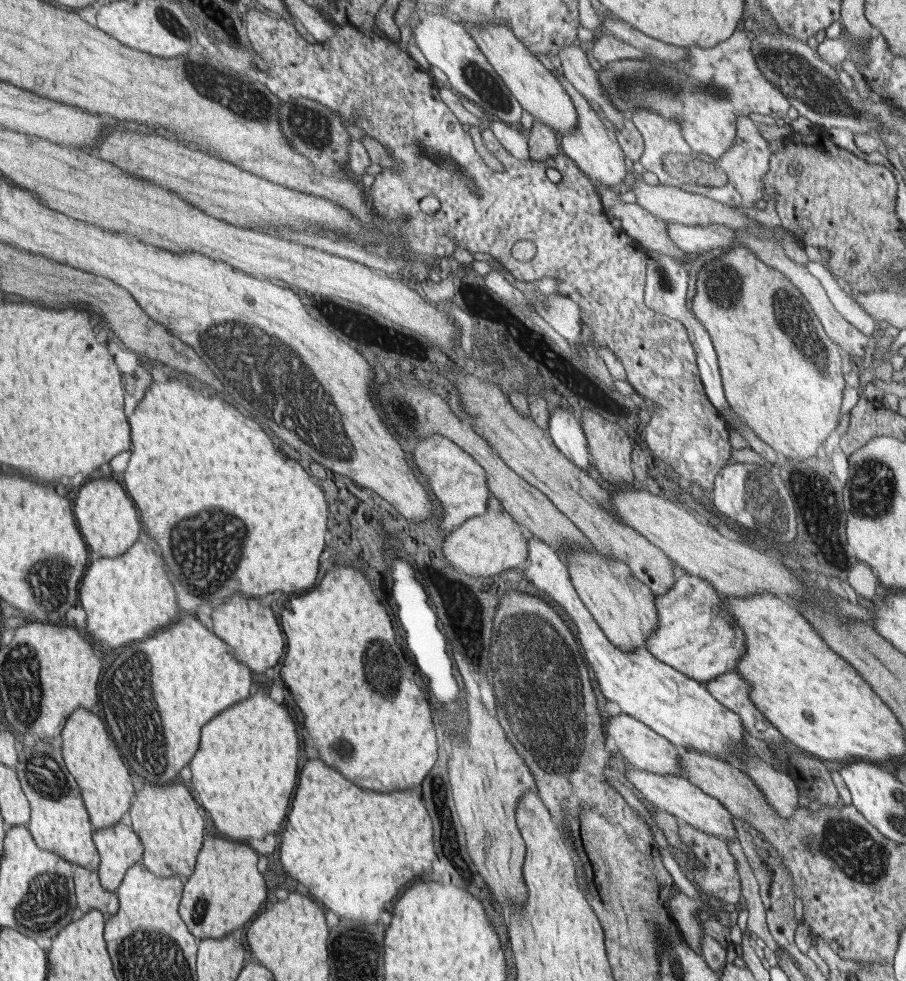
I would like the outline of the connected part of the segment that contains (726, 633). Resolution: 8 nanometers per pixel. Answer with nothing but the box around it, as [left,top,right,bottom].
[646,575,746,684]

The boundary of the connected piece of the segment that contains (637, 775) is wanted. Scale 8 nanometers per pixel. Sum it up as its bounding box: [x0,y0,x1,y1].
[623,766,737,840]

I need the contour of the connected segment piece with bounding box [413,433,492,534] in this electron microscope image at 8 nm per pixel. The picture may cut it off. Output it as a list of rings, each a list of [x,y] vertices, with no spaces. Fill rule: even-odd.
[[[432,433],[416,442],[413,448],[414,462],[420,474],[426,478],[434,496],[440,500],[442,518],[440,528],[450,534],[469,518],[484,514],[488,508],[490,494],[488,476],[484,468],[468,452],[440,433]]]

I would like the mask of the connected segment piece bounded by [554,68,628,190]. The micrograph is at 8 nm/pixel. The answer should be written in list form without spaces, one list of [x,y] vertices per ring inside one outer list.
[[[555,68],[554,74],[561,81],[562,86],[569,91],[570,97],[577,107],[578,126],[574,134],[564,134],[560,136],[560,151],[569,156],[577,166],[596,184],[612,187],[620,190],[626,174],[625,152],[618,142],[617,134],[608,129],[600,120],[598,113],[590,106],[584,95],[570,82],[564,75],[563,68]]]

